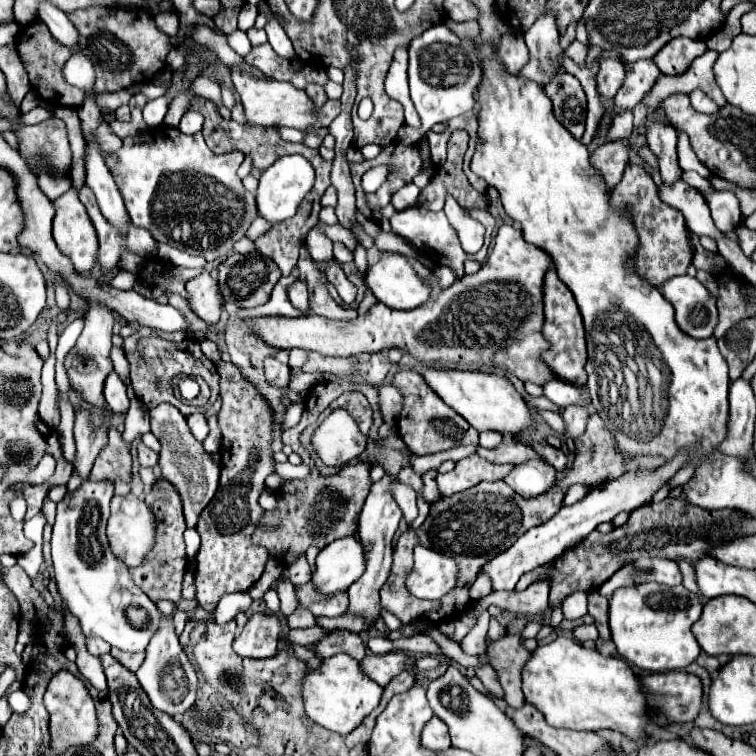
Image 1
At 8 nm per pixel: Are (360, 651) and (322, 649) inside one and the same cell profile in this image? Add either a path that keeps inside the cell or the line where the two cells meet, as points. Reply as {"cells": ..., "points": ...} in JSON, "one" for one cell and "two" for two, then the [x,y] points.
{"cells":"one","points":[[334,649]]}

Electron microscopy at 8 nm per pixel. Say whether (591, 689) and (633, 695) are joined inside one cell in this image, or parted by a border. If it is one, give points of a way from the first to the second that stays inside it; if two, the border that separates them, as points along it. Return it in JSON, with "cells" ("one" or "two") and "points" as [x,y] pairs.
{"cells":"one","points":[[611,701]]}

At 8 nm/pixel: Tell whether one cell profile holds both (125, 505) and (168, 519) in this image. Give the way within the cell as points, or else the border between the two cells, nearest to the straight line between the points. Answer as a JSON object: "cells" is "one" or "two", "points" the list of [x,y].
{"cells":"two","points":[[138,567],[142,566],[143,562],[146,562],[148,555],[156,549],[158,532],[156,514],[151,510],[150,506],[145,504],[143,497]]}

